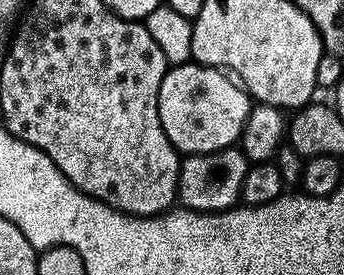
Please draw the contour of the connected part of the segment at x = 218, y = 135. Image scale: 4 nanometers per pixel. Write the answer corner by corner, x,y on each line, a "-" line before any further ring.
194,62
177,64
168,67
161,82
161,126
180,153
219,152
238,141
252,103
252,97
226,71

